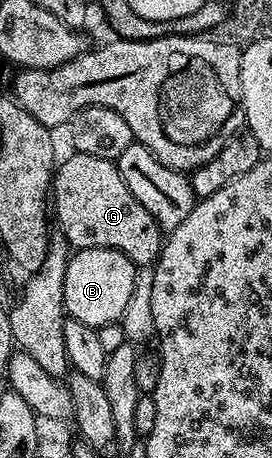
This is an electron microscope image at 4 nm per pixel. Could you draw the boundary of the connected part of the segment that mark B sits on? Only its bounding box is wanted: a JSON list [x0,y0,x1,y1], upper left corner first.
[64,248,137,326]

